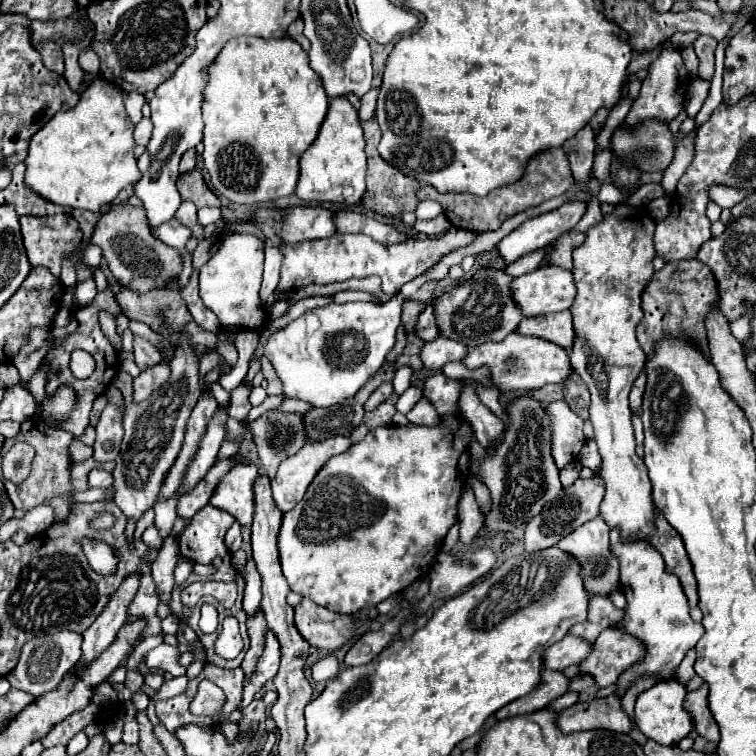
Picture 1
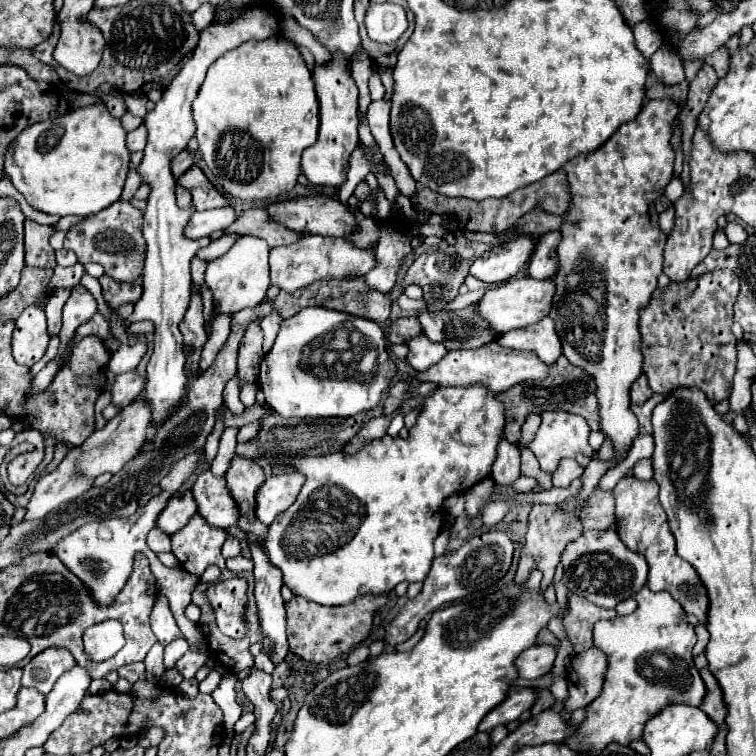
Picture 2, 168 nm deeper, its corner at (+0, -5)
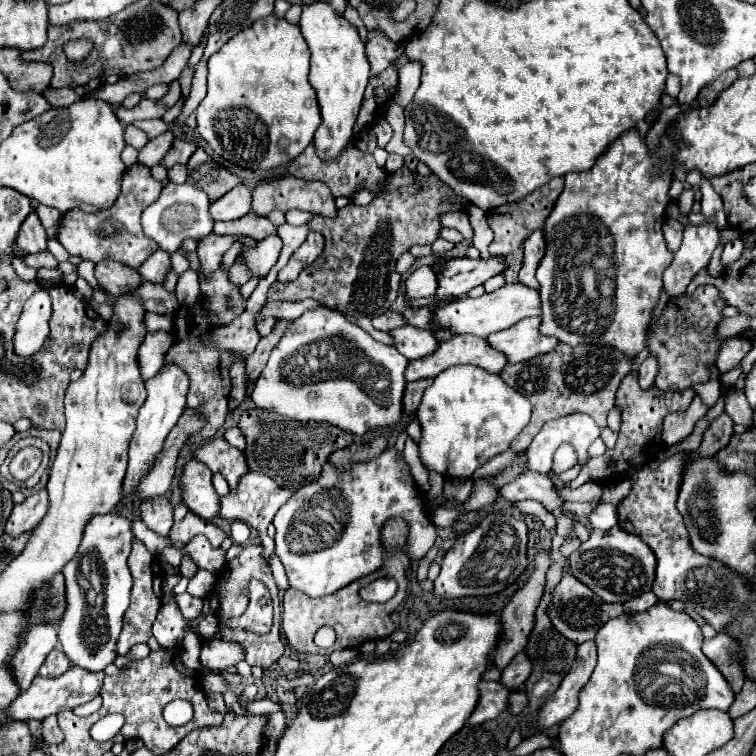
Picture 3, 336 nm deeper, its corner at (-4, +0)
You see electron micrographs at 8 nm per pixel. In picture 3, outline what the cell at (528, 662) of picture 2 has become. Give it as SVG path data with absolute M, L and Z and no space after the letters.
M520 653L516 655L506 667L504 667L504 673L502 673L502 683L510 689L520 689L524 685L524 681L530 677L532 673L532 661L528 659L526 653Z

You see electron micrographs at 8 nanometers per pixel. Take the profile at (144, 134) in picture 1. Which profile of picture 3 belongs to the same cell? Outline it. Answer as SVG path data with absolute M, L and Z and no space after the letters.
M128 125L126 127L126 133L124 133L124 139L126 139L126 145L132 145L134 149L142 149L146 143L148 143L148 137L142 129L134 127L134 125Z

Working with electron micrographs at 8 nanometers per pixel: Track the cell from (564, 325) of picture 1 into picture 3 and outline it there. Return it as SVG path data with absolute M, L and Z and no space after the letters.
M528 317L512 325L510 329L492 333L488 337L488 343L500 349L502 353L506 353L508 363L520 363L520 361L528 361L538 355L550 353L556 349L558 341L556 337L542 335L540 323L542 323L540 317Z

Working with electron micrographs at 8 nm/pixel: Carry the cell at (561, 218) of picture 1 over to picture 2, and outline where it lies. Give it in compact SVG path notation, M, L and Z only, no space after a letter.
M520 236L516 242L492 248L470 266L470 274L482 282L510 280L528 262L534 242L534 238Z

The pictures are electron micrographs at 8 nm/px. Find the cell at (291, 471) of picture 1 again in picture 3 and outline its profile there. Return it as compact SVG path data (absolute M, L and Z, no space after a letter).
M248 473L248 477L244 477L244 481L240 481L238 489L230 491L228 497L222 497L222 509L220 509L220 515L234 521L234 519L240 519L244 521L248 527L256 529L258 531L258 537L260 537L260 545L264 547L264 559L266 563L270 565L270 557L274 553L274 539L266 533L266 527L272 523L276 511L292 497L294 489L290 487L280 487L276 485L274 479L270 479L268 475L264 473Z

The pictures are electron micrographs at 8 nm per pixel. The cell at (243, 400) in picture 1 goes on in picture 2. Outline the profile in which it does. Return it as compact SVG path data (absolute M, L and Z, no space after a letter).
M256 320L246 328L244 338L240 342L238 374L242 378L242 386L248 382L256 382L256 378L258 378L258 366L264 356L262 338L264 336L262 336L262 328L260 328L260 320Z

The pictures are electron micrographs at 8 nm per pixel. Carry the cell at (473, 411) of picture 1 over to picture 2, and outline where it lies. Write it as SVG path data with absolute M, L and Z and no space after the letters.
M508 440L498 446L498 458L492 466L492 478L498 486L512 486L520 478L520 450Z

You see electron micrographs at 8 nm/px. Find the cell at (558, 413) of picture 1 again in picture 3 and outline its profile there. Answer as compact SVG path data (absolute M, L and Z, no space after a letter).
M570 413L560 419L552 419L544 423L528 447L528 467L538 473L548 473L552 467L552 455L562 443L570 443L576 449L578 461L584 467L590 461L588 447L596 437L600 437L600 427L584 413Z

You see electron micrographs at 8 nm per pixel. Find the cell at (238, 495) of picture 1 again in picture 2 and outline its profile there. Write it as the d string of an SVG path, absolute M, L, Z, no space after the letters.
M210 470L198 474L192 486L192 496L196 498L196 512L200 512L210 526L228 530L238 522L240 512L226 488L226 480L212 476Z

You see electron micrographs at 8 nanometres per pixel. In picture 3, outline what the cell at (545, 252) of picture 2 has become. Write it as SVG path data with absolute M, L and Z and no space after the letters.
M536 231L528 237L528 241L524 241L524 265L518 273L518 279L520 283L532 287L532 289L538 289L538 281L534 277L542 257L546 253L546 239L544 239L544 233L542 231Z

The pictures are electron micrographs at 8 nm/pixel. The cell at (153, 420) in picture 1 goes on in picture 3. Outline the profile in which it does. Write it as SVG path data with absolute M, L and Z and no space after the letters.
M210 233L208 237L204 237L204 241L198 243L198 259L200 259L200 273L206 277L210 273L214 273L220 267L220 259L222 255L232 247L232 243L236 241L234 235L216 235Z

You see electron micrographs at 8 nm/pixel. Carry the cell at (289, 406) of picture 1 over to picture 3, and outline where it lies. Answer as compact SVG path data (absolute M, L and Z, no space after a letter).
M232 427L232 429L226 429L224 437L226 437L226 441L228 441L230 445L238 447L240 451L244 451L244 435L240 433L240 429L238 429L238 427Z

